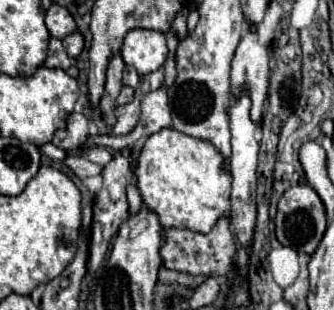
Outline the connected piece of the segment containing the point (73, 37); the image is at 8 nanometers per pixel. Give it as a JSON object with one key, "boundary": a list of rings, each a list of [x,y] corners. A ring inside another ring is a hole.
{"boundary":[[[78,31],[70,33],[68,37],[64,37],[62,43],[64,43],[64,49],[66,49],[68,57],[72,57],[72,59],[76,59],[82,53],[82,49],[84,49],[84,37]]]}

